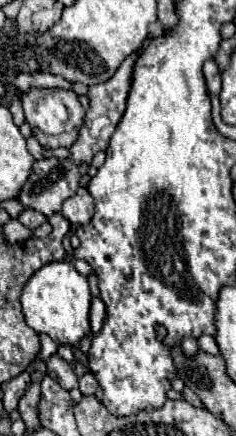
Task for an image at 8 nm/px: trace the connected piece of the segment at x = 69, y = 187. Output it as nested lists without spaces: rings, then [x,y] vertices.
[[[41,159],[33,163],[27,183],[21,187],[17,201],[27,209],[51,215],[61,209],[61,203],[69,199],[79,187],[77,165],[67,159]]]

